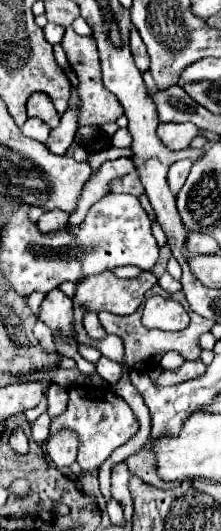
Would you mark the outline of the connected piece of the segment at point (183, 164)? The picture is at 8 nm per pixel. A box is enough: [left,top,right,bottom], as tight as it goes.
[168,160,192,194]

